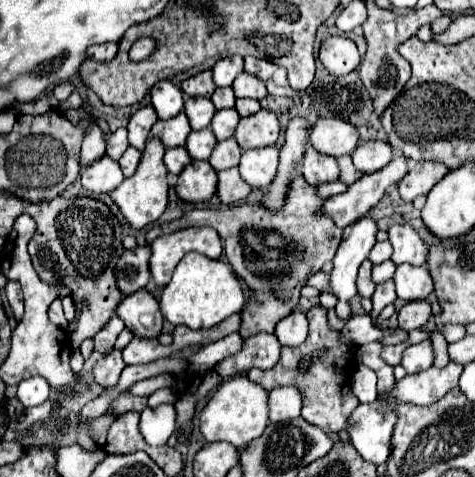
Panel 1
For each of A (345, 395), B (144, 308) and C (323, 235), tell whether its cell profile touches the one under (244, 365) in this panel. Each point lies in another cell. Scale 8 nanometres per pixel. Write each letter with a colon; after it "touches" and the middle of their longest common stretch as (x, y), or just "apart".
A: touches (266, 369)
B: apart
C: touches (259, 332)

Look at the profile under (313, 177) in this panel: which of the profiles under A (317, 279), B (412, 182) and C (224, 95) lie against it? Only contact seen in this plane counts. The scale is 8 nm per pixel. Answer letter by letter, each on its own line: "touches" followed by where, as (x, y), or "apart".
A: apart
B: apart
C: apart

